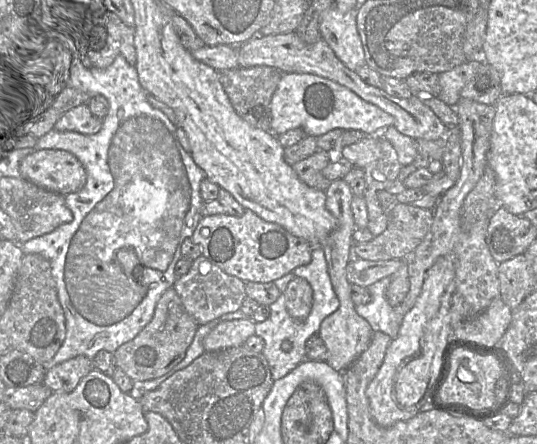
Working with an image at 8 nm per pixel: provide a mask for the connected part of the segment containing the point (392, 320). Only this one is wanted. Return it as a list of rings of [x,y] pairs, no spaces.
[[[385,277],[367,287],[370,301],[364,305],[356,305],[355,311],[370,324],[373,332],[383,332],[393,339],[399,333],[404,315],[396,312],[395,307],[386,299],[390,283],[391,278]]]

